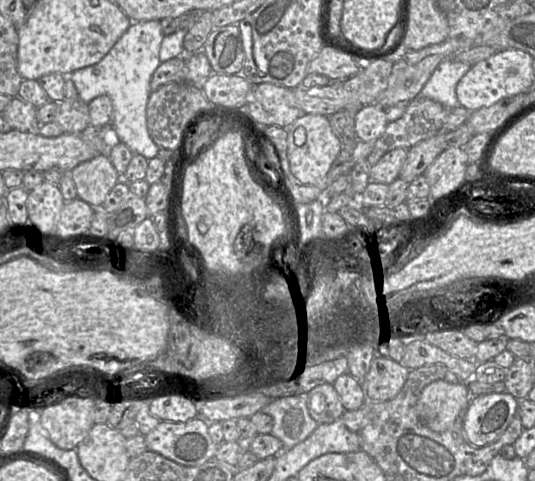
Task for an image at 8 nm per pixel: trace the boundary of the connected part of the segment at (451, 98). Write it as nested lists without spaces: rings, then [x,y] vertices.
[[[454,59],[443,60],[420,92],[420,97],[431,99],[452,110],[459,106],[456,85],[471,66]]]

